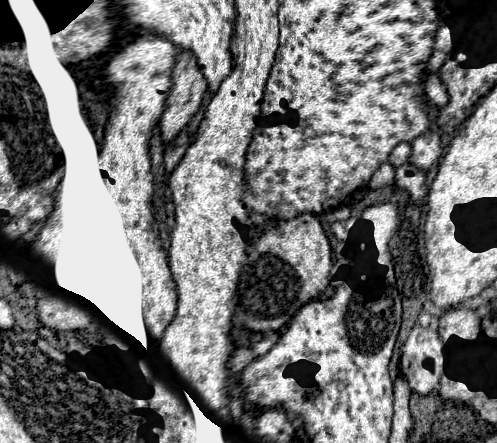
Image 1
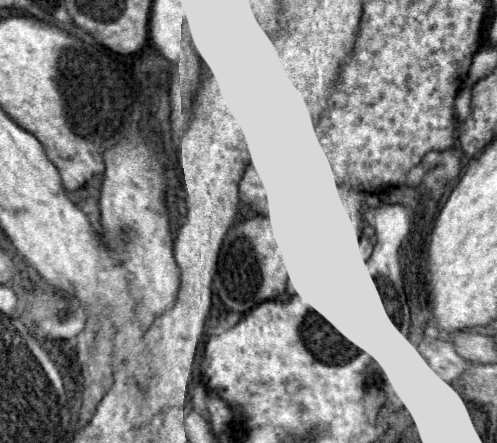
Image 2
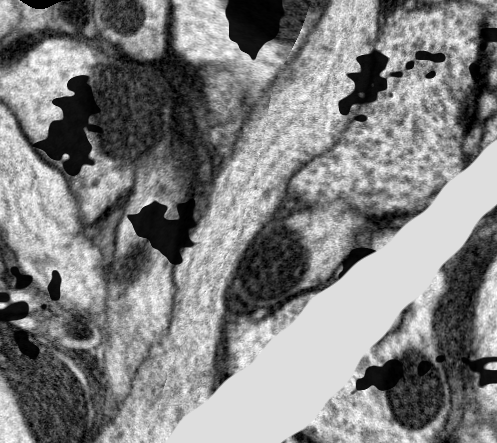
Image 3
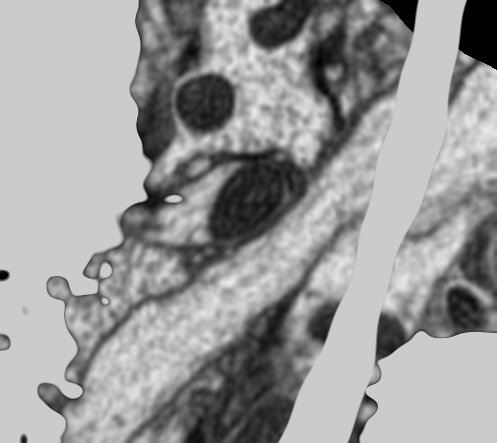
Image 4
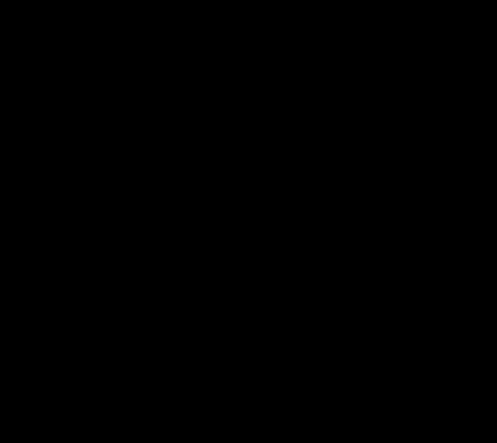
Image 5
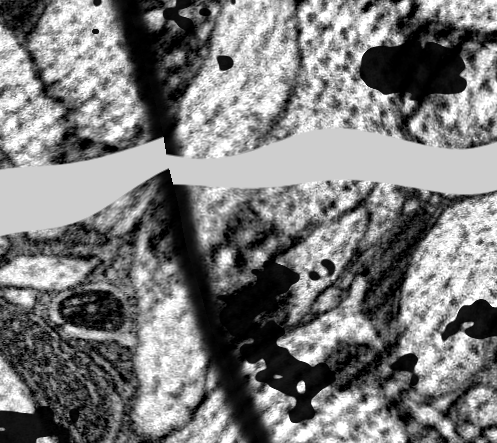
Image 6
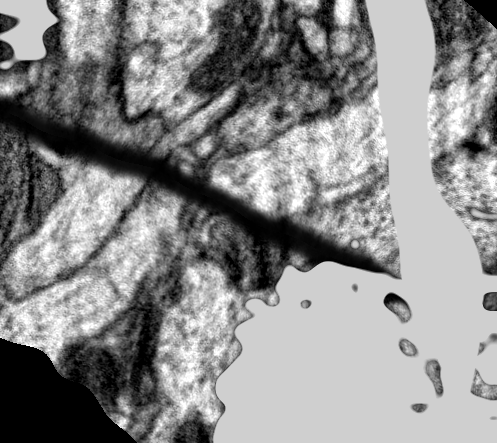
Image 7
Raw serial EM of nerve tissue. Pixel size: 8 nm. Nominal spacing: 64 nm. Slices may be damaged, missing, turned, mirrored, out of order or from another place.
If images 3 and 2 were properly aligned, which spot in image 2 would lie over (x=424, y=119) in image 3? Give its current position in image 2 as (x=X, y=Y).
(x=416, y=78)

